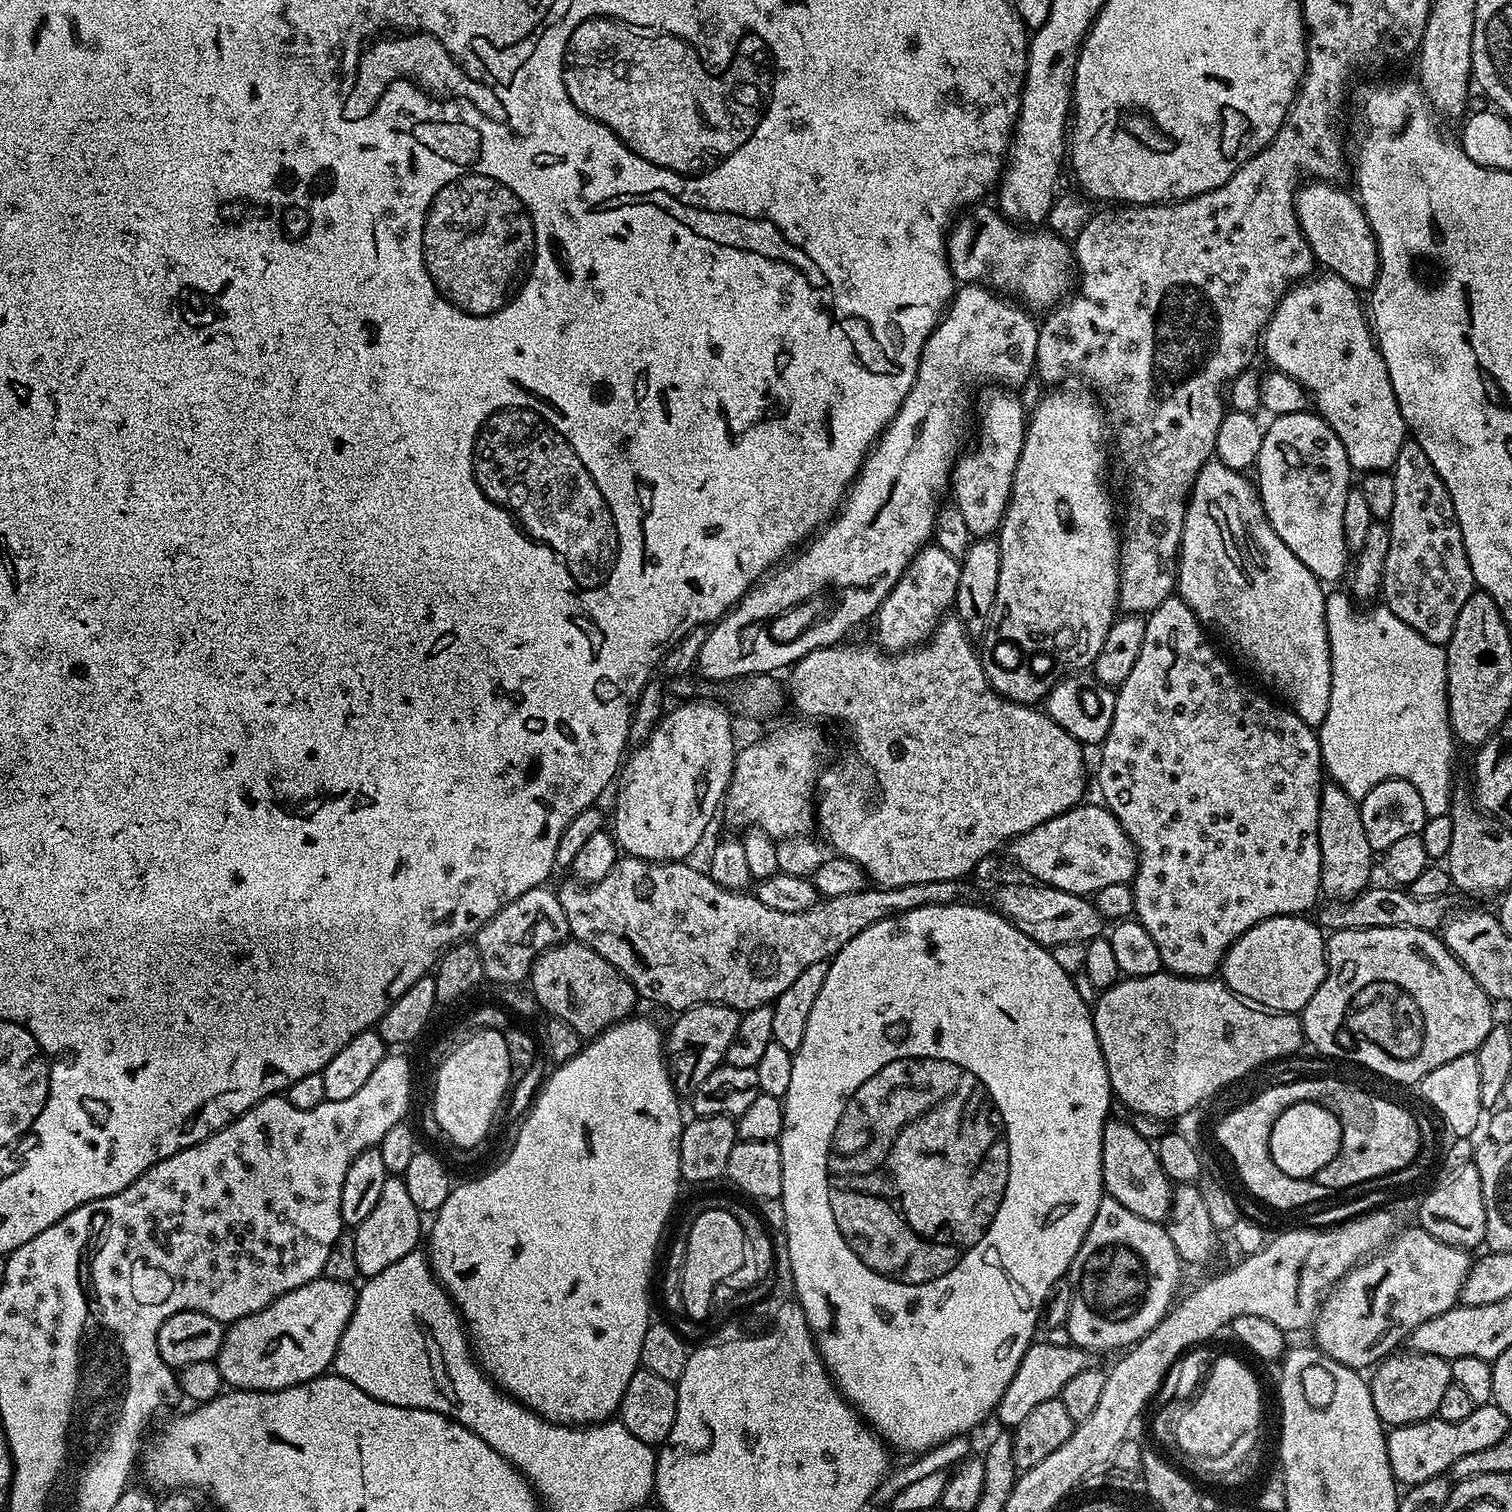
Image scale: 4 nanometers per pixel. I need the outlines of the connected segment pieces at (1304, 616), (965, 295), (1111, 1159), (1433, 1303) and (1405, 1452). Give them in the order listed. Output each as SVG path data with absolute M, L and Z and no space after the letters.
M1219 462L1205 464L1203 470L1198 474L1196 485L1192 488L1192 495L1188 497L1188 509L1184 515L1184 529L1180 539L1178 595L1181 600L1187 602L1190 610L1200 619L1200 623L1204 625L1205 629L1212 630L1216 624L1221 638L1256 671L1256 676L1265 684L1265 686L1263 685L1265 689L1273 688L1277 692L1275 695L1291 708L1298 718L1302 718L1302 722L1306 722L1316 730L1326 718L1326 710L1330 706L1330 642L1324 617L1326 592L1325 589L1320 589L1323 588L1321 581L1316 579L1312 571L1306 566L1302 566L1302 562L1298 562L1298 558L1294 558L1290 546L1286 546L1286 542L1282 542L1282 538L1278 538L1278 534L1274 534L1264 513L1257 485L1251 479L1248 481L1246 477L1244 472L1235 472L1233 468L1227 468L1225 464Z
M964 286L961 292L959 289L959 291L953 295L952 302L948 305L946 315L941 319L940 323L937 324L935 330L929 334L927 342L924 343L923 350L920 351L920 365L916 371L916 381L912 384L910 394L902 402L898 414L888 426L890 434L883 434L875 447L873 447L868 459L864 462L863 468L860 469L858 479L851 485L850 491L847 493L842 507L835 513L834 519L803 549L805 552L802 553L801 556L793 555L787 562L781 563L767 579L757 583L750 593L751 596L768 596L768 600L772 600L772 592L768 592L768 588L776 588L776 592L780 592L780 596L776 596L776 600L780 600L780 609L783 610L783 612L789 612L794 606L819 597L821 594L824 594L820 592L824 592L827 588L832 587L861 588L862 591L869 592L874 598L873 601L876 602L888 597L890 590L894 590L894 586L900 581L904 571L910 566L912 560L923 551L929 541L933 539L936 531L936 518L942 507L942 501L940 501L940 499L943 498L944 494L946 496L946 493L949 491L952 469L955 467L956 461L962 452L962 447L960 448L960 435L964 432L964 391L966 391L971 384L992 384L988 386L1024 384L1028 380L1028 375L1030 377L1033 375L1036 367L1038 324L1037 321L1034 322L1031 320L1033 317L1029 315L1023 307L1017 306L1017 308L1015 308L1012 304L1015 303L1009 302L1003 295L997 294L984 286Z
M1116 1118L1109 1119L1102 1134L1102 1178L1104 1191L1130 1214L1159 1224L1167 1221L1172 1206L1174 1184L1165 1174L1153 1141L1148 1141L1136 1128Z
M1413 1226L1399 1233L1387 1245L1386 1250L1356 1265L1336 1283L1335 1288L1324 1297L1314 1321L1315 1343L1339 1364L1357 1370L1371 1369L1389 1354L1401 1347L1400 1343L1411 1337L1412 1331L1422 1322L1457 1307L1460 1291L1472 1269L1474 1260L1465 1249L1455 1248L1446 1242L1438 1242L1426 1229Z
M1494 1403L1481 1404L1463 1422L1442 1422L1439 1418L1417 1424L1402 1424L1387 1433L1388 1461L1392 1474L1401 1485L1411 1486L1443 1477L1444 1471L1455 1469L1458 1458L1494 1446L1510 1430L1510 1417L1502 1414Z

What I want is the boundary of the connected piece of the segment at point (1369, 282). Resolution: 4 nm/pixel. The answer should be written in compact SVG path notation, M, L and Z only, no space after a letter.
M1308 182L1296 194L1296 217L1312 251L1313 261L1357 290L1371 289L1380 273L1380 259L1370 222L1355 195L1347 196L1332 182Z

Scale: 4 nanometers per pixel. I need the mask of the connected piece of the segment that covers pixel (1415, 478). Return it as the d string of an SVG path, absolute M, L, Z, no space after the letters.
M1406 440L1402 450L1398 450L1398 458L1390 475L1394 482L1394 510L1390 521L1390 554L1386 554L1382 600L1391 612L1406 622L1406 626L1418 630L1426 642L1444 646L1454 634L1458 610L1466 606L1466 598L1470 598L1474 591L1470 562L1462 542L1462 530L1454 514L1454 502L1442 478L1438 478L1434 466L1430 466L1426 450L1422 450L1422 446L1413 440Z

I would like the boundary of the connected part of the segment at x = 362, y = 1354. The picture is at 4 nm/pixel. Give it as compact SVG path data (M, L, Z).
M417 1250L406 1254L394 1266L382 1270L382 1274L365 1279L364 1289L359 1289L356 1298L356 1309L338 1342L338 1350L334 1361L335 1375L341 1376L346 1382L358 1386L370 1398L383 1404L414 1410L430 1410L437 1412L450 1420L457 1420L466 1426L475 1436L482 1438L486 1446L490 1446L497 1454L506 1459L515 1459L520 1464L520 1452L526 1444L530 1452L544 1466L548 1458L552 1460L584 1460L588 1450L612 1450L616 1456L628 1456L628 1460L642 1460L642 1452L634 1444L639 1442L626 1430L626 1426L618 1418L609 1418L591 1426L567 1426L554 1424L537 1415L530 1408L524 1407L519 1401L506 1395L494 1383L491 1376L480 1367L473 1349L470 1347L470 1333L464 1323L460 1309L452 1303L452 1297L445 1292L427 1255Z

